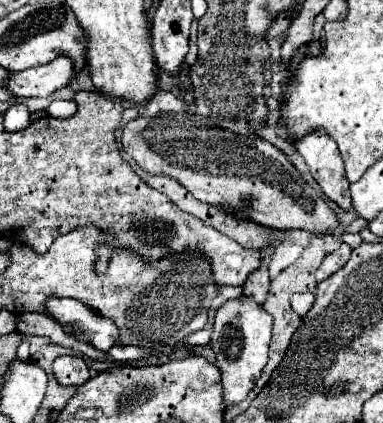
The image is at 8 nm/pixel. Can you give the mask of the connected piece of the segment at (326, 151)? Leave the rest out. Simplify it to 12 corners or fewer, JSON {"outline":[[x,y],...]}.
{"outline":[[322,130],[298,138],[310,174],[324,194],[350,210],[344,162]]}

